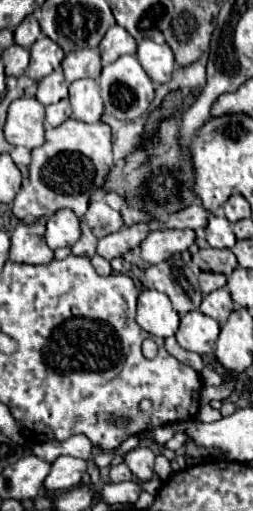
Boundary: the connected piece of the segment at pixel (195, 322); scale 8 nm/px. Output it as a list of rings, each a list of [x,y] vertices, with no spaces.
[[[189,311],[189,315],[181,315],[181,325],[175,337],[183,349],[205,355],[215,349],[219,323],[201,311]]]

